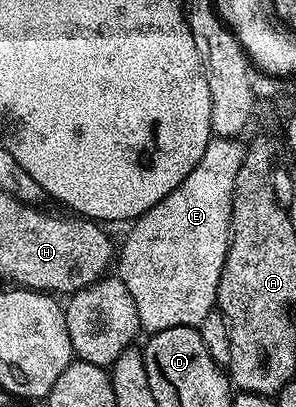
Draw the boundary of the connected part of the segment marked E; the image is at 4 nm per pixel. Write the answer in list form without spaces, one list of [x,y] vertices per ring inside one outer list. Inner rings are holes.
[[[213,137],[205,148],[204,158],[200,158],[200,162],[196,162],[196,170],[192,170],[192,174],[188,174],[188,178],[184,178],[184,182],[180,182],[180,186],[176,186],[176,190],[172,190],[172,194],[168,194],[168,198],[156,202],[156,206],[152,206],[152,210],[148,210],[142,216],[139,216],[137,220],[127,227],[130,229],[127,230],[122,244],[120,240],[120,251],[116,256],[116,276],[117,279],[124,282],[124,286],[128,286],[128,294],[132,294],[132,302],[136,302],[136,314],[140,318],[142,328],[145,331],[148,330],[147,333],[153,334],[160,330],[172,330],[172,326],[193,328],[202,324],[204,318],[208,318],[208,314],[215,311],[218,303],[220,274],[224,270],[224,262],[230,245],[232,194],[234,193],[237,171],[240,170],[240,164],[244,156],[245,147],[241,141],[234,138]]]

